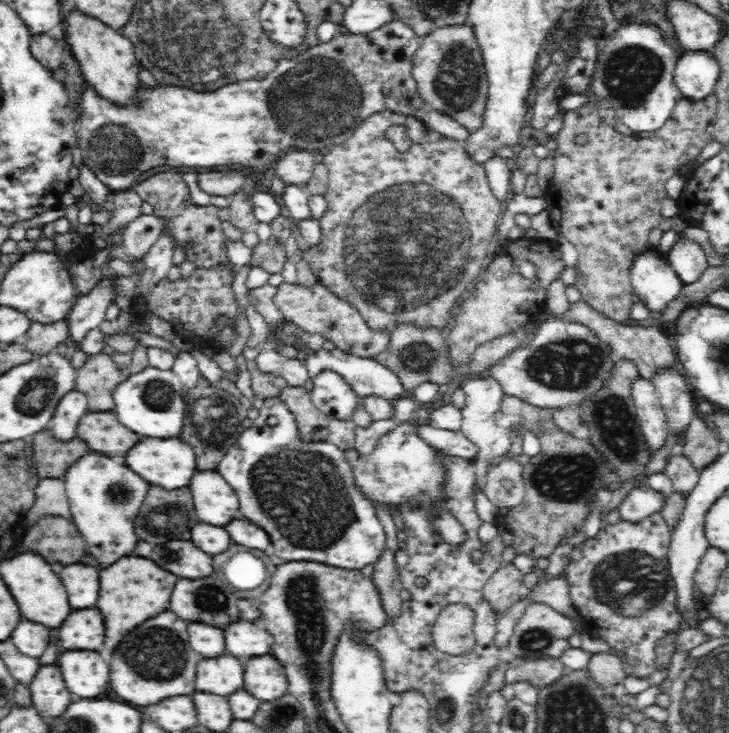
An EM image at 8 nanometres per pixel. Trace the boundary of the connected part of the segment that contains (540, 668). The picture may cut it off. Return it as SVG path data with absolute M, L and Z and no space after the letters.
M560 657L544 661L510 659L509 665L504 674L505 684L529 682L542 688L558 682L569 672Z

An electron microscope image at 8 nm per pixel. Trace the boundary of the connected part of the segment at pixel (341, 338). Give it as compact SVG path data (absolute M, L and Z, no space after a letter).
M317 280L314 284L290 284L284 281L279 285L275 303L288 322L296 326L306 337L320 334L324 340L334 344L334 349L352 356L376 359L390 346L391 328L373 328L352 301L341 297Z

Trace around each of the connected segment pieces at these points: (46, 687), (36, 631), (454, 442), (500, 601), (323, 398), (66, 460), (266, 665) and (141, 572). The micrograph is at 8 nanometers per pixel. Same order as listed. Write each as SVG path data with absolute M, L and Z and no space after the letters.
M44 666L36 680L30 684L33 706L46 716L60 716L72 704L72 692L68 690L62 670L58 666Z
M28 620L20 622L20 626L14 630L12 638L22 654L36 656L36 658L40 658L46 652L46 648L50 646L50 640L52 640L48 628L28 622Z
M424 423L422 433L434 445L447 450L450 455L463 458L466 462L475 462L480 456L480 446L460 430L436 429Z
M502 562L500 568L490 575L488 578L485 588L484 588L484 597L489 602L492 602L496 607L496 611L502 613L510 604L514 604L519 601L519 596L521 595L522 590L524 589L524 573L516 567L514 562Z
M320 371L310 396L324 414L342 421L352 421L352 416L363 408L363 396L336 371Z
M48 430L32 436L35 461L40 478L57 478L67 473L75 462L90 454L88 444L82 440L60 442L50 436Z
M272 656L243 660L244 689L263 702L272 702L286 696L288 679L284 666Z
M128 556L106 568L100 574L100 600L98 600L98 608L104 612L108 626L104 650L114 654L124 642L124 638L132 630L136 630L142 622L154 618L160 612L170 610L172 590L178 580L180 578L176 574L160 568L154 560L144 556Z

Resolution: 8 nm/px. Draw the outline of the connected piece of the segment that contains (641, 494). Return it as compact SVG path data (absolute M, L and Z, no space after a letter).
M639 484L626 492L618 505L618 517L624 523L636 524L649 514L660 511L665 501L656 490L646 484Z

